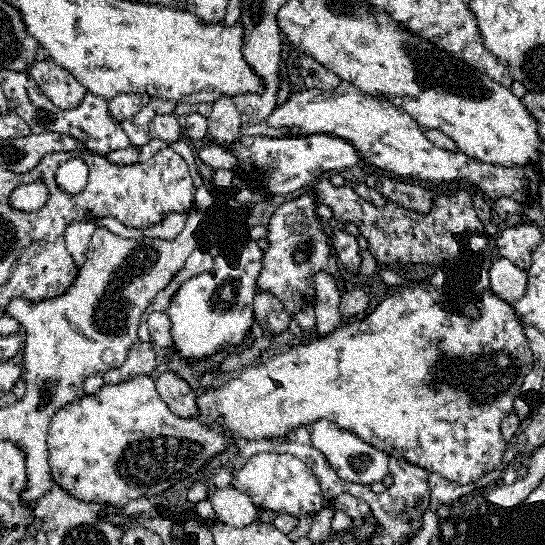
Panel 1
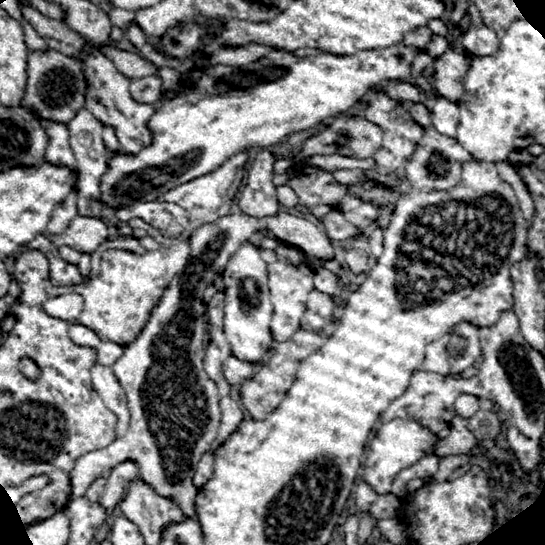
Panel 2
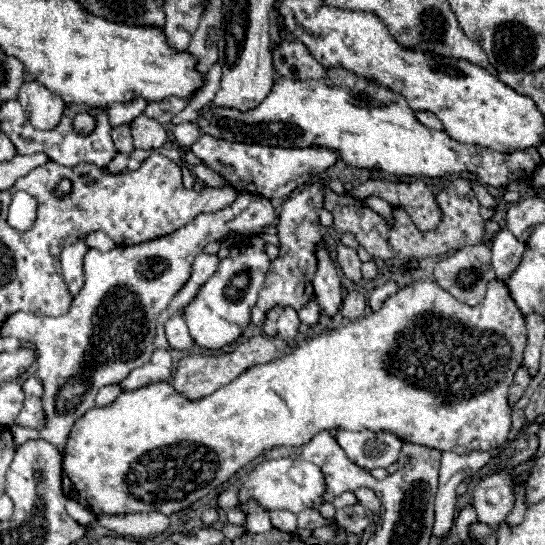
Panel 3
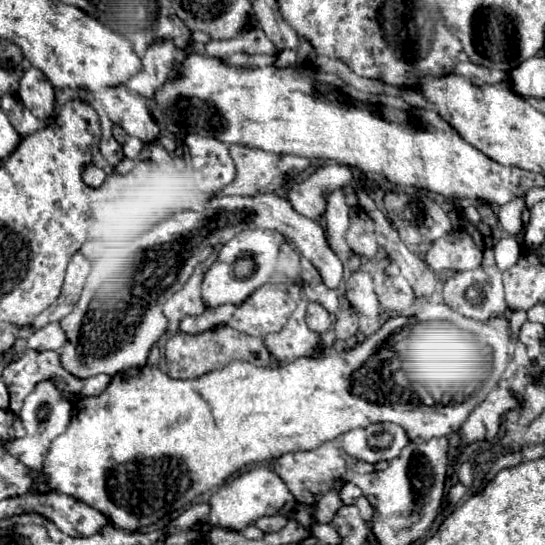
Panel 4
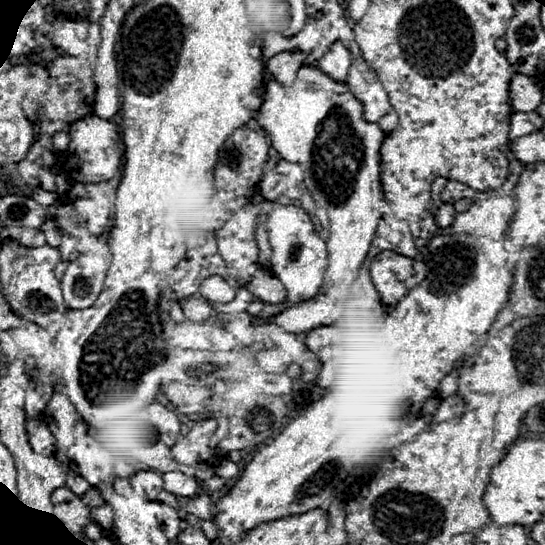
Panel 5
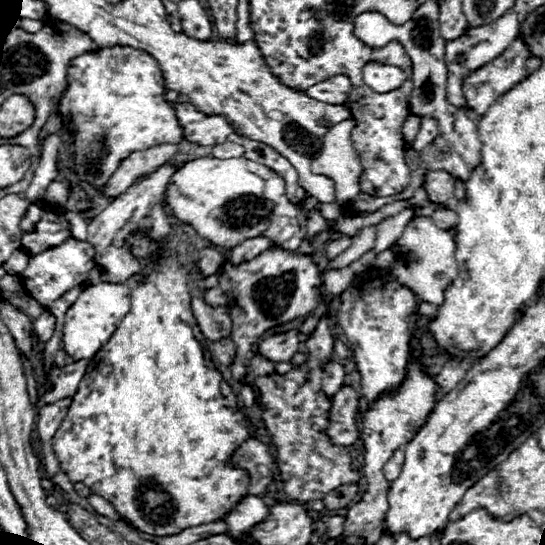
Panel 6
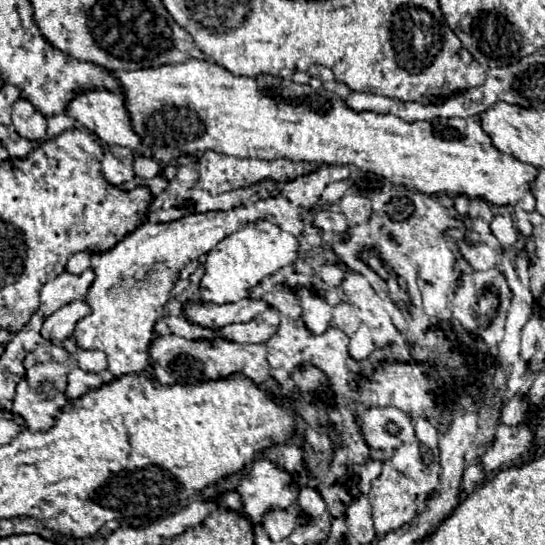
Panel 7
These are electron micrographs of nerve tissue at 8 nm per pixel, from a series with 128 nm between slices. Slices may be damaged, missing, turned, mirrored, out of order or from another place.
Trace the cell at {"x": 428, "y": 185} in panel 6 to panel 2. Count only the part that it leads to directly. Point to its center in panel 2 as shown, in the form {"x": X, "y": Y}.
{"x": 84, "y": 235}

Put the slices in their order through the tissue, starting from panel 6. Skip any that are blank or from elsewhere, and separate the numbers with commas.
6, 1, 3, 2, 4, 5, 7

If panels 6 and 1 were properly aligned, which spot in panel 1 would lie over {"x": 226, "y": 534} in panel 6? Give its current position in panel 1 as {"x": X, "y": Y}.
{"x": 528, "y": 295}

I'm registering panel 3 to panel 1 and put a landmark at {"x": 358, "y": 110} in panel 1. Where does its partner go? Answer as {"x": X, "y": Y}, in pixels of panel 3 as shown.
{"x": 353, "y": 105}

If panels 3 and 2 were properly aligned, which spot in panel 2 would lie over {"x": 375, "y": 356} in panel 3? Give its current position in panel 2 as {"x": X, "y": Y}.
{"x": 405, "y": 280}

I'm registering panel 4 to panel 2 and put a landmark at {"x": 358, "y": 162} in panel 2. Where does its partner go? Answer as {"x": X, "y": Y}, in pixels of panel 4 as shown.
{"x": 414, "y": 239}

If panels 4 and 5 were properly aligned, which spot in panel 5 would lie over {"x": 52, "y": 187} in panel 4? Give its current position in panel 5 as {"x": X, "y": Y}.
{"x": 463, "y": 116}

